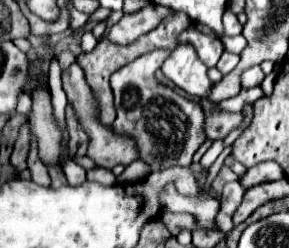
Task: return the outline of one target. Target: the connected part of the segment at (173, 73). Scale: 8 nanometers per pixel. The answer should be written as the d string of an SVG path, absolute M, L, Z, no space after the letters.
M180 46L172 52L172 58L164 62L162 74L172 80L178 88L182 88L190 96L206 98L214 86L208 78L208 68L198 60L192 46Z

